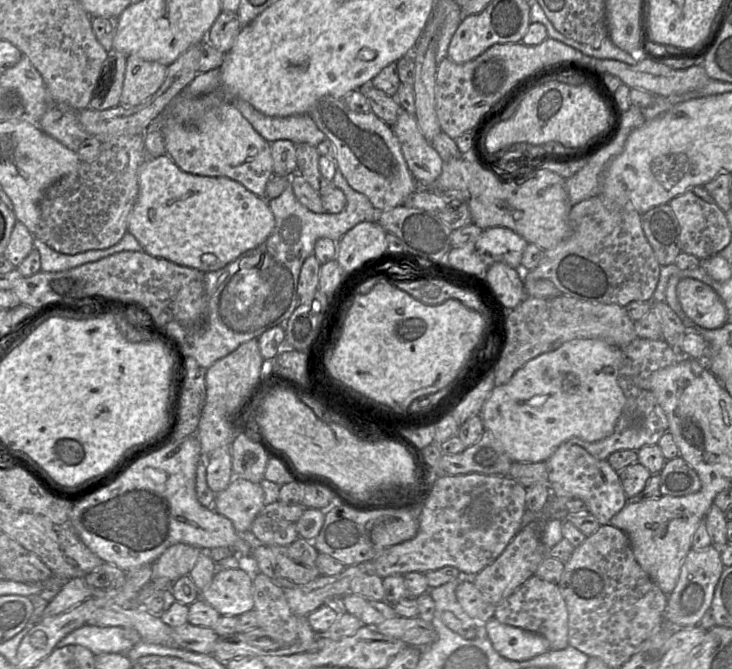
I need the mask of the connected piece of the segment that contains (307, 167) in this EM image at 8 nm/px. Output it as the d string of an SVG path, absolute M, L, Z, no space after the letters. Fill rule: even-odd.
M305 143L296 144L297 173L301 174L320 197L328 195L334 188L320 173L318 161L320 154L316 147Z

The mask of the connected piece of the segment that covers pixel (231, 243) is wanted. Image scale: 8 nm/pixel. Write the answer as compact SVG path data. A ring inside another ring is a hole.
M163 154L157 158L148 158L138 171L139 193L137 200L129 213L127 220L127 231L131 233L147 254L164 258L181 266L197 269L202 272L211 272L224 268L245 252L252 250L263 244L272 233L275 227L275 218L270 210L265 198L256 196L247 190L242 184L226 177L210 177L191 174L180 169L174 161L167 155Z

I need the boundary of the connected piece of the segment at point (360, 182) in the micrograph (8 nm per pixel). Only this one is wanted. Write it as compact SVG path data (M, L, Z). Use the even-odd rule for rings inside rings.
M331 95L319 98L310 108L309 116L325 137L333 144L336 154L335 163L347 183L357 192L365 195L378 211L405 205L407 198L418 187L403 157L400 143L392 127L379 119L373 112L358 113L347 107L344 100Z

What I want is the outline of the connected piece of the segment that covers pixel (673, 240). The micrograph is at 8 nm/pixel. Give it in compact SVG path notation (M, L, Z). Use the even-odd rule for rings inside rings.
M669 203L642 214L642 227L661 266L674 264L681 253L679 223Z

